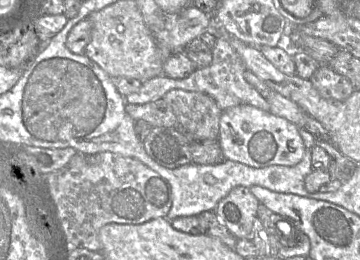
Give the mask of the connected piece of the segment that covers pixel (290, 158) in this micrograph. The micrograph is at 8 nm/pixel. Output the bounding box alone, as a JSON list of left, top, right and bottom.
[218,105,307,168]

